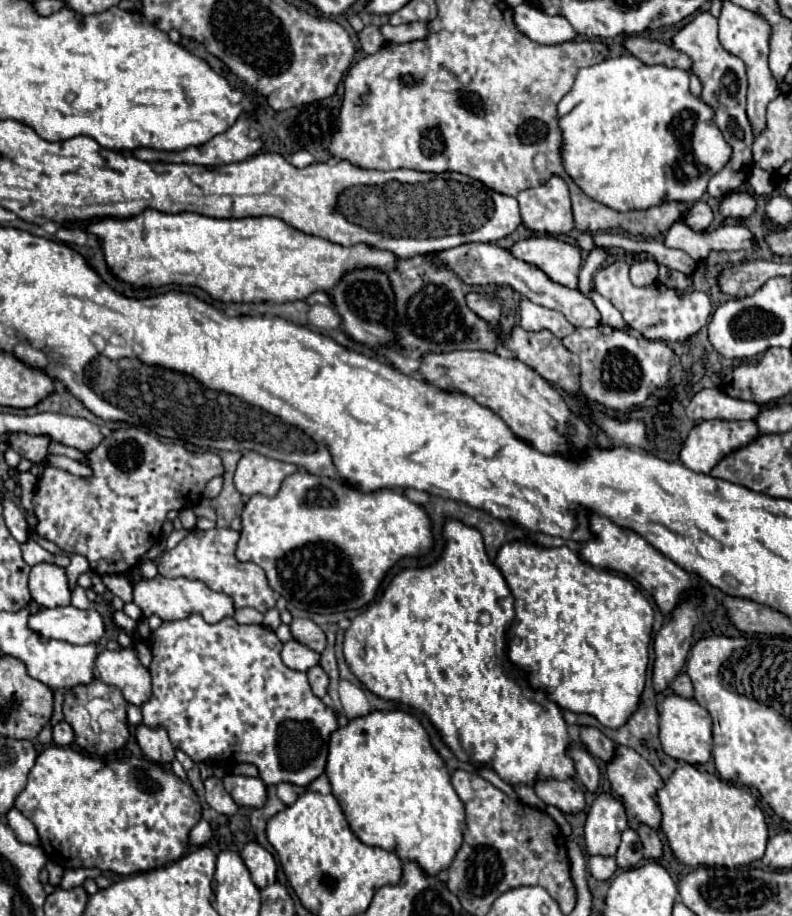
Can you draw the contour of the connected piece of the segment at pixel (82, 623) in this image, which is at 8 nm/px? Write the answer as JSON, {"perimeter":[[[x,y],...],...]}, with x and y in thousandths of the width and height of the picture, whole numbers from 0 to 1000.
{"perimeter":[[[52,664],[37,675],[37,686],[52,694],[82,699],[90,703],[125,701],[133,692],[133,681],[120,664],[97,666],[87,664]]]}

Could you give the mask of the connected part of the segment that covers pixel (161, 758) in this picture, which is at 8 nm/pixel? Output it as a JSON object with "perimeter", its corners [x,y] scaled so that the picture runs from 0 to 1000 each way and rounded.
{"perimeter":[[[176,790],[170,797],[170,806],[181,819],[181,823],[191,830],[198,830],[201,834],[211,834],[221,830],[221,817],[208,799],[208,795],[188,795],[183,790]]]}

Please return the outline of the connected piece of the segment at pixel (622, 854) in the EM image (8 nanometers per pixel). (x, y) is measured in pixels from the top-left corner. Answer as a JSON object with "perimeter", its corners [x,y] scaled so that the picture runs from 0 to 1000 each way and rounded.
{"perimeter":[[[792,904],[787,908],[777,937],[779,937],[779,945],[784,945],[784,948],[799,948],[812,939],[812,921],[799,904]]]}

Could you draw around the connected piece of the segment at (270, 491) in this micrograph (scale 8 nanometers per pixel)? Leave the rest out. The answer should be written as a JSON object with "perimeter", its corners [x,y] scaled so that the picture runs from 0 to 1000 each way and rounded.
{"perimeter":[[[314,491],[307,496],[307,500],[299,507],[297,533],[307,541],[319,541],[319,539],[347,541],[360,520],[370,517],[372,513],[375,513],[372,507],[352,504],[352,502],[345,502],[327,493]]]}

